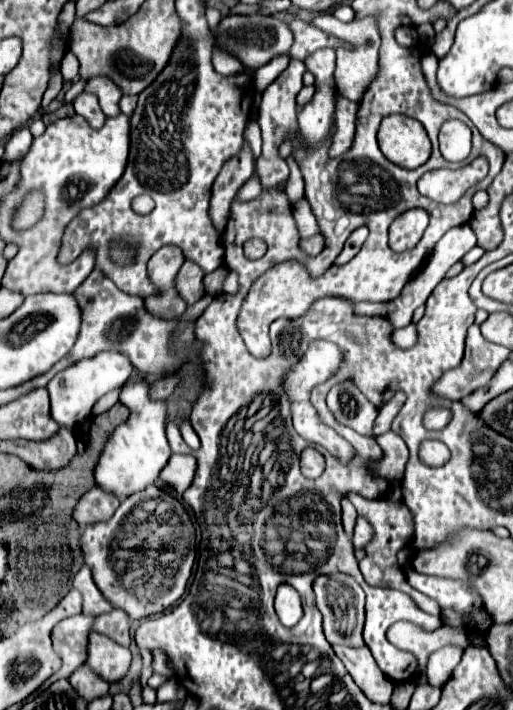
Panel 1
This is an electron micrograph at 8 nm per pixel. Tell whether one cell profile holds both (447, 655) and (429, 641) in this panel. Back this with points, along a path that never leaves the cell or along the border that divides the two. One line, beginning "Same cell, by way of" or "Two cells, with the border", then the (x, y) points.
Two cells, with the border (430, 682), (429, 674), (427, 673), (427, 663), (432, 652), (449, 644), (462, 647), (464, 650)

